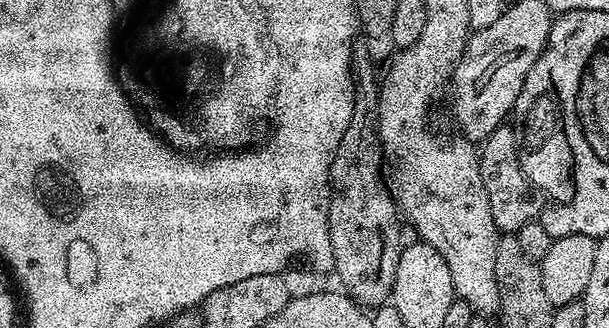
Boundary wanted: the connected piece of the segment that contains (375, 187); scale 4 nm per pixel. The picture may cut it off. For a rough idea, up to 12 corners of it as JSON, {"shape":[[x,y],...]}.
{"shape":[[355,61],[354,109],[331,162],[334,274],[370,310],[404,239],[380,176],[379,77]]}

